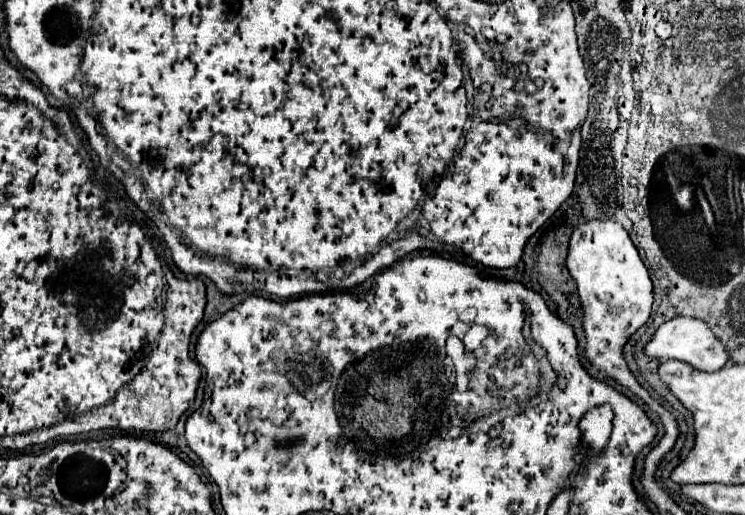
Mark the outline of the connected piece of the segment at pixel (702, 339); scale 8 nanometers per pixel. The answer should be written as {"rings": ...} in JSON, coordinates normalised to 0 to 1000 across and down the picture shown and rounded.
{"rings":[[[914,614],[885,633],[885,641],[877,649],[874,664],[866,672],[866,687],[874,695],[882,695],[882,699],[914,699],[944,722],[960,722],[979,703],[976,676],[957,652],[954,637],[944,621],[914,617]]]}

